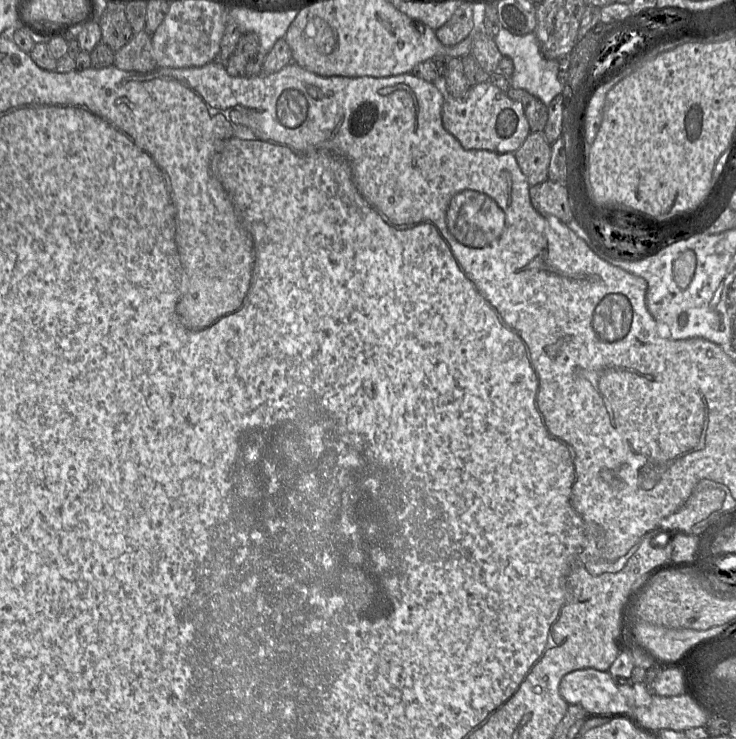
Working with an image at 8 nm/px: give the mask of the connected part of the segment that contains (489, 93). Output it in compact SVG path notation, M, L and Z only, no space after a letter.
M443 76L433 82L442 93L442 125L460 146L467 151L490 151L498 154L515 153L530 134L520 103L511 100L489 82L469 88L462 98L454 98L446 88Z

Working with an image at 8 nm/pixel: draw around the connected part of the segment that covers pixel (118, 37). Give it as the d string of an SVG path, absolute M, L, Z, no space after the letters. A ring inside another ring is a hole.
M108 2L98 23L101 29L101 42L113 51L123 47L133 35L125 15L124 3Z

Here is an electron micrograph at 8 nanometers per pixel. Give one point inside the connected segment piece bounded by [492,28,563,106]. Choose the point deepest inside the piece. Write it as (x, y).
(532, 73)

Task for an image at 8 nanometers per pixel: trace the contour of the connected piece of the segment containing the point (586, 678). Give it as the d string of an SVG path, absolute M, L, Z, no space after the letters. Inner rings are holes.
M584 669L571 672L559 683L559 695L569 706L580 706L594 720L613 719L618 716L634 717L633 711L641 706L649 705L653 694L644 683L630 682L618 685L614 683L608 672L595 669Z

